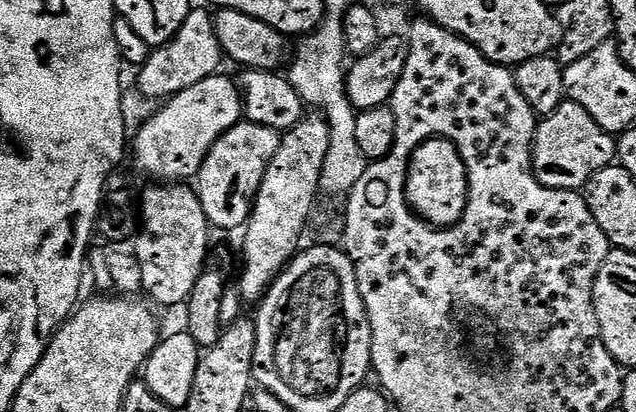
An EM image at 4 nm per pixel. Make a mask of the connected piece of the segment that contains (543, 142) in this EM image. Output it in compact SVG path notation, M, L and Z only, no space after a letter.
M565 99L549 116L535 127L535 142L531 145L531 172L547 189L579 191L597 171L616 160L617 141L606 133L581 107L581 103Z

